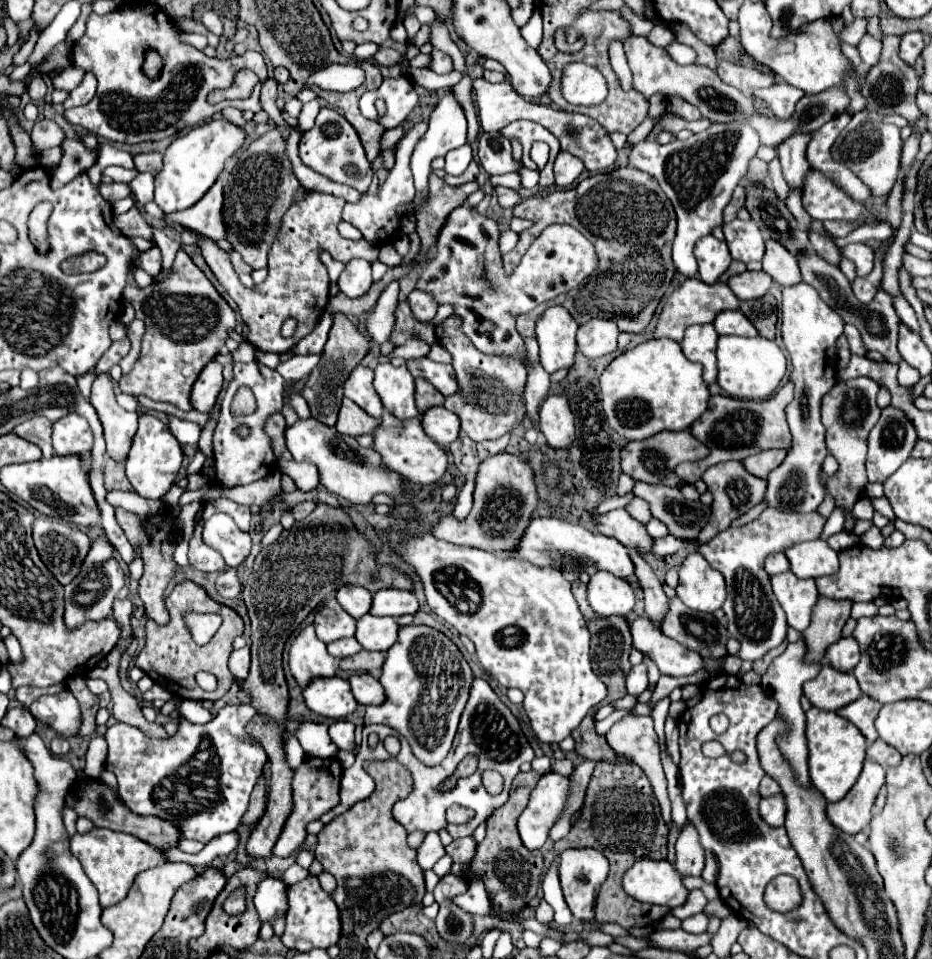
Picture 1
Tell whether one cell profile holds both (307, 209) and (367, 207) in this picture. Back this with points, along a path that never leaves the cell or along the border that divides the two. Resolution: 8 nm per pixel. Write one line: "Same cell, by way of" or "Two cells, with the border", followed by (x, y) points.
Two cells, with the border (343, 221), (342, 212), (344, 210), (344, 206), (347, 203)

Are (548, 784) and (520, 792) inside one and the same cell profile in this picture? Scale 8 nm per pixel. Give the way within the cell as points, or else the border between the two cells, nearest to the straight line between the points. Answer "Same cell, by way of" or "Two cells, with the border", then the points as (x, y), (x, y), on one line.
Two cells, with the border (540, 776), (538, 783), (532, 790), (526, 809), (520, 814), (517, 821), (517, 829), (524, 846), (533, 851), (540, 851)

